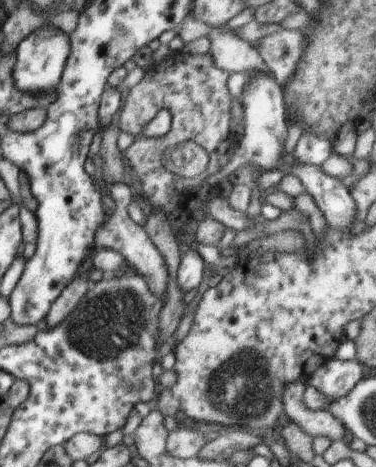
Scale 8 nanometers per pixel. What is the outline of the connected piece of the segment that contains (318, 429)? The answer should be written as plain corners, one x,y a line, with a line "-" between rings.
295,382
292,391
288,393
288,396
286,397
286,410
289,420
295,422
299,426
299,429
301,429
301,431
304,431
305,433
313,436
314,439
320,436
325,436
328,438
329,443
347,441
347,444
352,444
355,446
355,443
352,442
346,429
344,428
344,425
331,413
331,411
315,411
309,409
304,404
303,398
305,388
305,384
302,384
301,382

